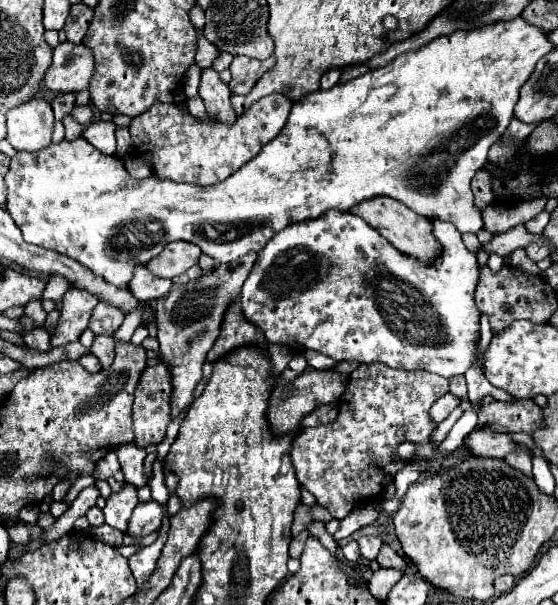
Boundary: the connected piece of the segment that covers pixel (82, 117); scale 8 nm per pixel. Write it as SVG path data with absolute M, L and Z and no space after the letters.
M88 105L74 107L72 109L72 115L74 115L74 121L78 121L80 125L88 125L92 121L92 109Z

